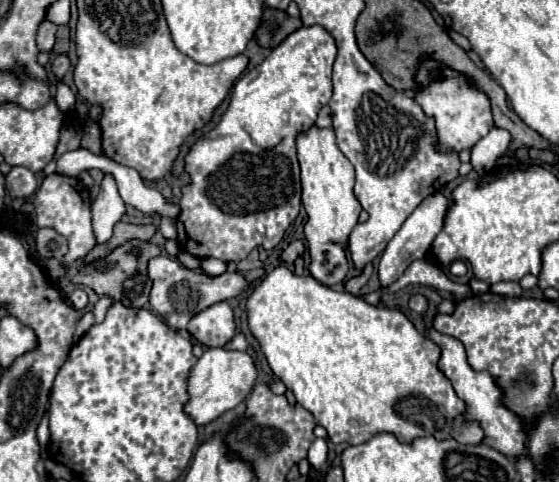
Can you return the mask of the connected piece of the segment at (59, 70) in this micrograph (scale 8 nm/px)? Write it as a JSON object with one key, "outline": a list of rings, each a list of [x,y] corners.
{"outline":[[[55,55],[51,69],[53,69],[53,73],[57,77],[63,77],[69,71],[69,67],[71,67],[71,63],[69,63],[69,57],[67,55]]]}

